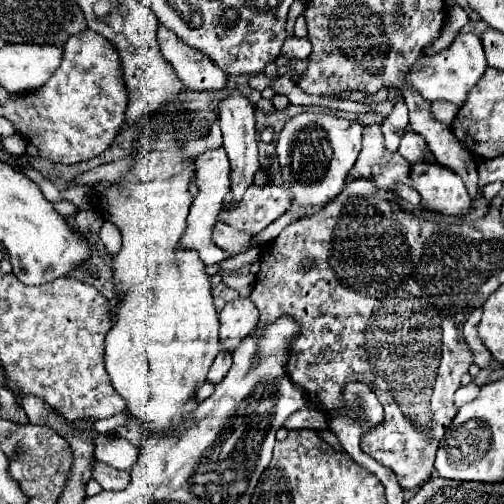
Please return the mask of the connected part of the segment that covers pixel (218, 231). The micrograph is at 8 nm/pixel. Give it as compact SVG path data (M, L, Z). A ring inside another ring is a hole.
M216 222L214 226L214 242L226 250L232 256L238 256L246 250L250 250L254 246L254 236L246 234L246 232L238 232L232 226L226 226L222 222Z

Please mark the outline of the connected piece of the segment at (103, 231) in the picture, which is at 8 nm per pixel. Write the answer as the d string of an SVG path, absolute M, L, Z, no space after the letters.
M104 222L104 226L100 228L100 240L102 240L102 244L108 248L108 252L110 252L112 256L118 254L122 240L120 240L120 232L118 232L118 228L116 228L114 224Z

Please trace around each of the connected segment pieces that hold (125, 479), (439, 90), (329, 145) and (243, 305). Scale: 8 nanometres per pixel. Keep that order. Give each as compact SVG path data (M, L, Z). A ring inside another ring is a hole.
M94 462L92 478L104 490L122 490L130 484L130 474L128 472L118 472L116 468L110 468L108 464L102 464L102 462Z
M462 32L452 40L452 44L446 50L418 60L418 64L414 64L410 68L406 82L412 90L418 90L420 96L426 98L428 102L446 100L446 102L452 102L456 106L462 106L470 88L482 78L482 74L484 74L482 40L476 34Z
M302 112L288 118L278 136L276 158L282 170L282 182L294 192L296 206L312 210L314 206L326 204L342 192L346 186L344 180L360 154L362 132L362 124L324 112ZM328 150L330 158L326 158Z
M238 298L228 302L220 312L220 346L226 352L234 352L242 338L258 324L258 308L248 298Z

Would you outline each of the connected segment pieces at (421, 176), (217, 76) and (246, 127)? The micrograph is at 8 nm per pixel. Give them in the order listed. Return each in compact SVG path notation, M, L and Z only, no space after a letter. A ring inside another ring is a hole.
M412 164L410 178L422 198L422 210L462 216L468 214L474 204L462 178L440 164Z
M164 26L158 28L158 46L164 60L174 66L178 78L186 88L198 92L214 92L226 88L226 74L214 66L214 62L206 60L204 54L186 46L172 30Z
M232 94L220 106L220 128L224 136L224 150L230 158L232 172L230 172L230 194L234 200L240 200L248 186L252 186L254 172L260 168L258 162L258 148L256 148L256 130L254 130L254 106L242 94Z

